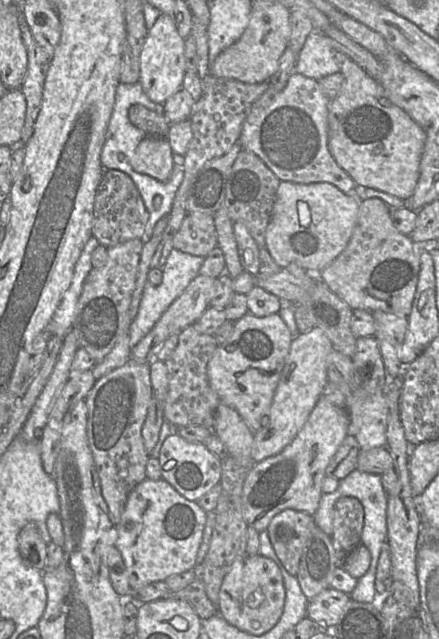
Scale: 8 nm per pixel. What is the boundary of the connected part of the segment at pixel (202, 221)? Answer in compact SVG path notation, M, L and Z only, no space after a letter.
M187 214L173 237L175 249L204 258L217 246L215 221L211 214Z

